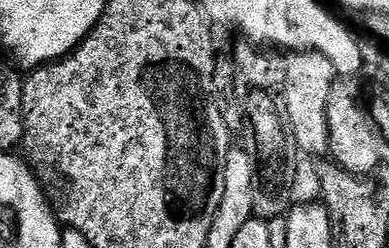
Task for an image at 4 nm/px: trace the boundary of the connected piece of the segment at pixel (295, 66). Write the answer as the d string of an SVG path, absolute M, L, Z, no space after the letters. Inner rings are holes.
M295 51L286 58L287 90L285 103L289 111L289 123L299 144L300 154L319 157L331 148L329 143L329 91L333 91L337 80L335 65L325 55L314 51Z

